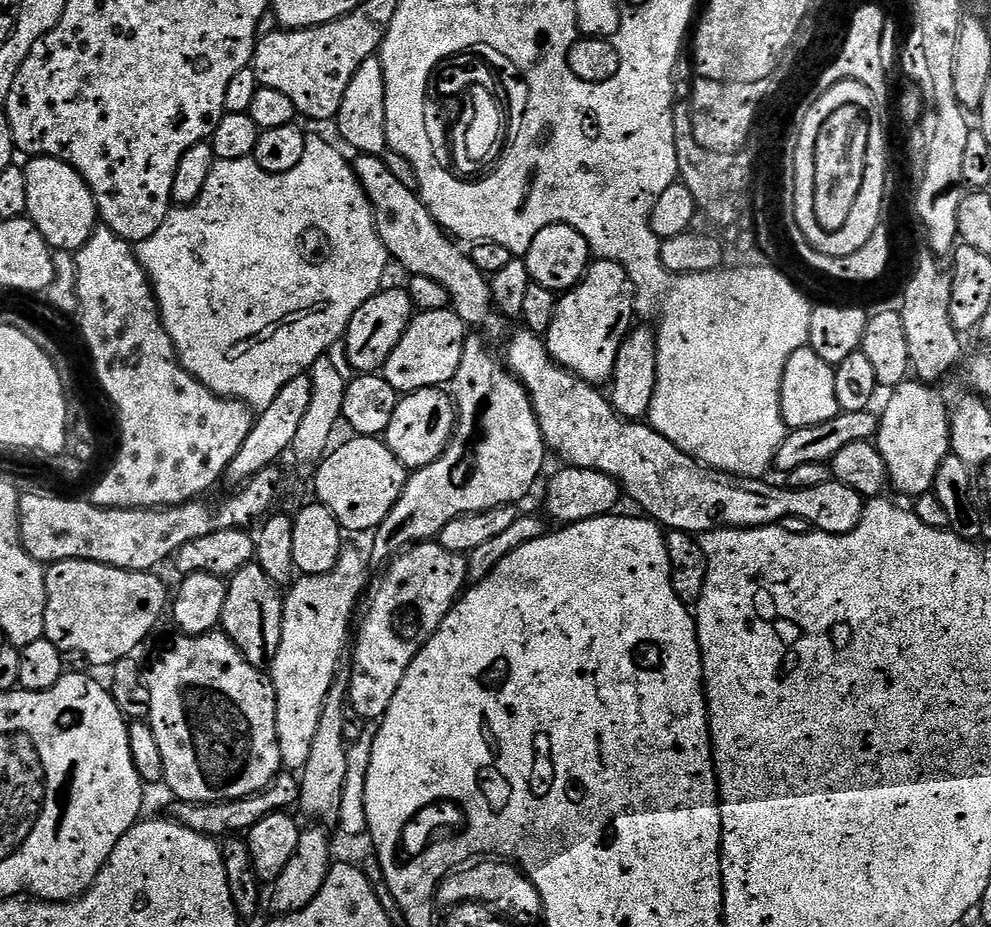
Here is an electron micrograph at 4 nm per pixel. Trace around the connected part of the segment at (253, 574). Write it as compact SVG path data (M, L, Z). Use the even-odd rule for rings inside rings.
M253 562L238 570L227 581L228 597L224 603L224 609L220 611L223 627L227 629L236 643L236 648L246 658L248 664L263 665L270 656L270 644L268 639L273 639L274 634L279 633L280 618L284 615L284 606L281 593L276 593L274 585L268 581L268 576Z

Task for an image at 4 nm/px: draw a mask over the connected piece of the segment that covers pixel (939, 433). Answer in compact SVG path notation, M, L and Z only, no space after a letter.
M913 382L900 388L900 400L904 404L892 404L888 413L878 420L878 431L874 443L880 451L884 470L890 484L909 498L918 490L929 487L930 473L935 474L938 466L949 455L949 405L926 383Z

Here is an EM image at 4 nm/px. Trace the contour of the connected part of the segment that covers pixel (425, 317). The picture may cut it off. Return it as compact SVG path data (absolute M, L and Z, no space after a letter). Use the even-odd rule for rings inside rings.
M451 307L432 308L429 312L422 313L421 316L420 313L413 315L412 321L408 323L408 329L404 331L402 338L398 342L398 346L394 346L390 358L386 358L382 369L383 378L386 382L390 382L390 386L397 394L417 392L423 388L436 390L439 389L439 384L444 384L444 386L451 385L458 370L458 362L462 362L465 339L466 325Z

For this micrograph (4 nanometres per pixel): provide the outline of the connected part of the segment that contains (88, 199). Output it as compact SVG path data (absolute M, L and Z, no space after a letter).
M37 156L27 163L22 179L28 203L27 219L42 234L49 248L56 252L79 252L98 228L98 209L92 189L75 168L53 156Z

